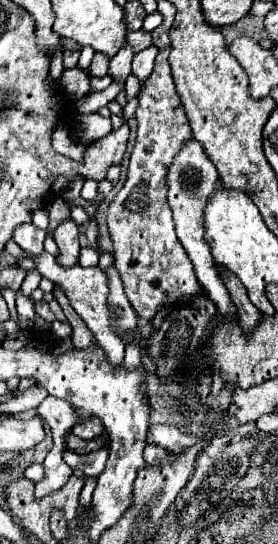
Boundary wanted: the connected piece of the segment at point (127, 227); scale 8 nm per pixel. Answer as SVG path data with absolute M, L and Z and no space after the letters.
M170 47L158 49L154 71L138 91L138 109L134 113L138 121L138 135L130 155L128 179L108 207L108 227L116 249L114 265L122 275L126 297L144 319L152 319L160 305L186 303L196 293L204 291L174 233L172 211L168 211L166 199L168 167L182 145L192 139L188 119L180 107L178 95L174 93L176 89L170 75L168 55Z

